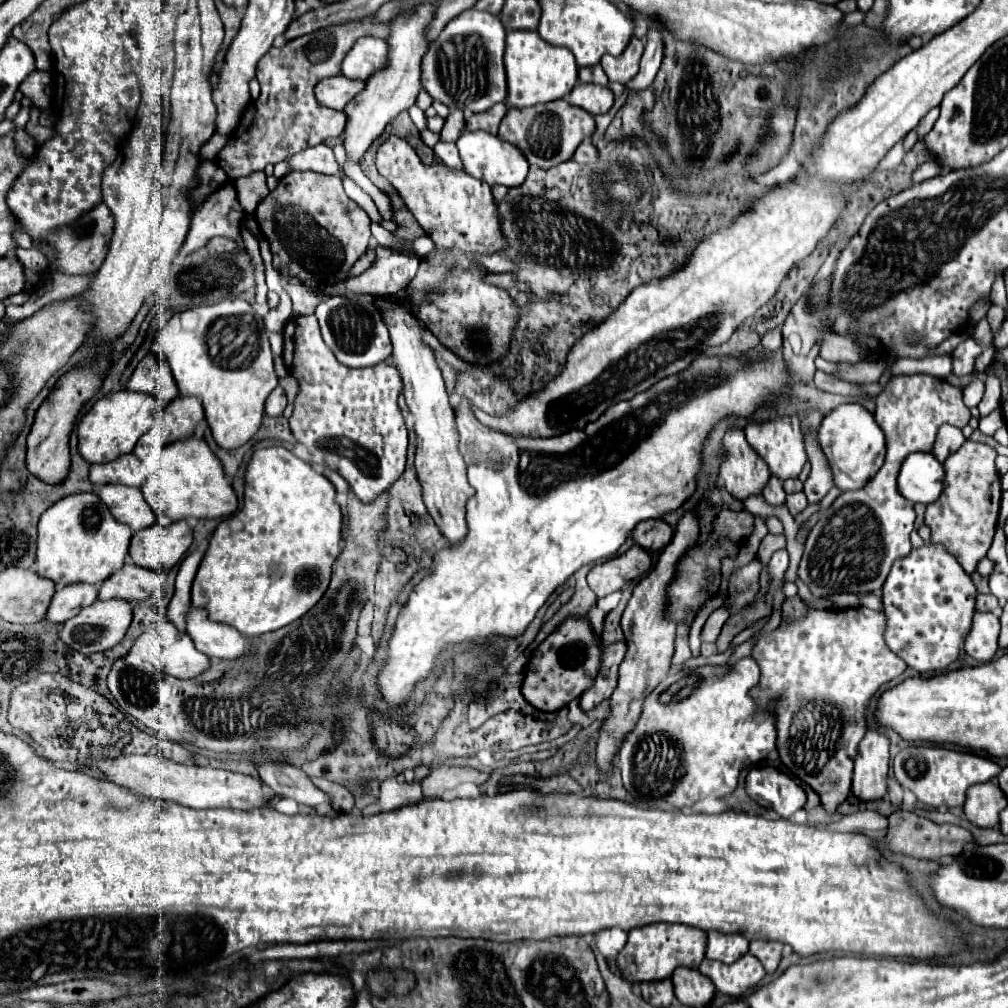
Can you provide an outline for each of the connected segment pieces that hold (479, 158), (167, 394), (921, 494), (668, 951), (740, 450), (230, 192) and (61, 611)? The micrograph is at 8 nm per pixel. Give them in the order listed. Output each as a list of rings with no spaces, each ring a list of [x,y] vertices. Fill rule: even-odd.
[[[464,131],[456,145],[460,149],[466,173],[476,179],[484,179],[488,185],[516,187],[524,183],[528,175],[528,161],[524,159],[524,155],[520,155],[520,151],[512,147],[512,143],[504,143],[498,135],[488,135],[488,131]]]
[[[148,353],[138,363],[138,367],[134,369],[128,381],[128,389],[148,393],[162,403],[170,403],[178,395],[178,387],[176,387],[176,381],[172,379],[170,369],[166,367],[166,363],[158,361],[154,353]]]
[[[910,453],[898,471],[898,491],[910,503],[934,503],[944,487],[944,467],[932,453]]]
[[[656,923],[646,925],[640,929],[632,929],[628,933],[628,943],[618,955],[618,965],[622,969],[622,977],[630,983],[642,983],[642,981],[660,981],[668,979],[676,967],[690,967],[698,969],[700,961],[704,959],[704,947],[706,947],[706,931],[684,927],[684,925],[672,925],[672,923]],[[632,955],[634,963],[626,963],[624,957]]]
[[[730,429],[724,435],[722,443],[724,461],[720,467],[720,479],[726,491],[738,501],[744,501],[752,495],[760,495],[770,479],[766,463],[752,451],[742,431]]]
[[[228,181],[224,183],[224,187],[216,189],[202,205],[194,209],[192,225],[180,249],[180,255],[186,257],[188,253],[202,249],[216,235],[228,237],[234,243],[242,245],[242,235],[240,235],[242,219],[244,219],[244,209],[238,201],[234,181]]]
[[[76,583],[68,585],[60,591],[54,593],[52,603],[44,615],[48,623],[64,623],[78,615],[84,607],[92,605],[98,599],[98,589],[96,585],[86,585],[86,583]]]

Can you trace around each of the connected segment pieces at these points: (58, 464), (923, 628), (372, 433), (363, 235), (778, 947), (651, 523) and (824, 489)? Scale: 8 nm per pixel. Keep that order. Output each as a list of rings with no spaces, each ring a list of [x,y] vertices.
[[[106,361],[92,363],[88,367],[78,367],[66,375],[62,375],[50,393],[50,397],[42,403],[42,407],[36,413],[36,421],[32,425],[32,431],[28,435],[28,457],[26,467],[28,471],[38,477],[44,483],[62,483],[68,477],[70,467],[70,449],[68,449],[68,437],[72,431],[72,423],[86,399],[90,399],[96,389],[102,383],[102,375],[106,371]]]
[[[928,543],[928,545],[922,545],[920,549],[912,549],[910,555],[906,555],[904,559],[898,559],[896,565],[892,565],[888,579],[884,581],[882,611],[886,615],[886,631],[884,631],[886,645],[900,659],[904,659],[908,667],[916,669],[918,673],[946,669],[952,661],[958,659],[962,641],[970,631],[976,595],[978,591],[972,577],[960,567],[956,557],[952,557],[942,545]]]
[[[314,315],[292,317],[286,323],[282,359],[290,375],[298,381],[298,397],[294,401],[294,413],[290,417],[292,435],[310,451],[312,465],[334,469],[348,481],[352,493],[362,503],[372,503],[394,481],[400,479],[406,465],[408,429],[398,407],[398,395],[402,387],[398,371],[384,361],[376,367],[364,369],[352,369],[338,363],[334,353],[322,341],[320,327]]]
[[[294,171],[282,177],[278,189],[270,191],[256,209],[258,227],[268,239],[272,255],[286,249],[286,253],[310,273],[314,273],[314,269],[332,275],[348,273],[368,247],[370,219],[350,197],[344,199],[340,195],[344,195],[344,189],[338,177],[326,177],[312,171]]]
[[[750,941],[750,953],[762,961],[766,973],[774,973],[782,959],[782,943],[778,943],[778,941]]]
[[[648,519],[632,531],[632,537],[636,545],[640,545],[642,549],[656,553],[656,551],[662,551],[670,543],[672,527],[664,519]]]
[[[816,431],[804,433],[804,443],[806,443],[808,461],[812,463],[812,471],[804,483],[804,493],[808,497],[808,503],[818,503],[834,485],[832,473],[830,473],[830,467],[826,463],[826,457],[822,455],[820,445],[816,443]]]

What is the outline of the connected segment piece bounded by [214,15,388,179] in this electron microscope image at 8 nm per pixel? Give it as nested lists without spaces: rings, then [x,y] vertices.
[[[376,15],[356,19],[354,23],[332,25],[308,33],[304,37],[288,41],[284,47],[272,47],[258,63],[256,79],[260,83],[260,97],[252,101],[240,119],[236,131],[228,137],[226,147],[220,149],[214,163],[226,171],[230,179],[262,171],[268,163],[276,165],[282,159],[314,147],[328,137],[340,137],[346,125],[342,111],[320,105],[314,97],[314,87],[324,77],[340,73],[340,65],[348,49],[360,37],[388,37],[388,21],[380,21]]]

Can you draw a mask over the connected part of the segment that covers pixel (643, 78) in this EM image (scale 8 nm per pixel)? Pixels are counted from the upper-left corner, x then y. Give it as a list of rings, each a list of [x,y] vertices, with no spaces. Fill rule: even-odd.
[[[650,29],[648,31],[648,43],[640,61],[640,71],[638,75],[626,85],[628,91],[638,93],[644,91],[646,87],[650,87],[650,83],[654,81],[660,63],[662,63],[662,53],[664,53],[664,45],[662,45],[662,33],[658,29]]]

